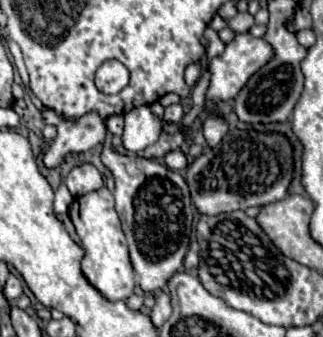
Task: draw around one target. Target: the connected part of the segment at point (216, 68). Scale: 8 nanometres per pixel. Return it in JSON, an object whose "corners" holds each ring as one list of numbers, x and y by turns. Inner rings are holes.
{"corners":[[234,34,234,40,230,44,226,44,224,54,216,56,210,62,212,80,210,80,210,88,206,92,206,102,216,104,218,100,236,98,236,94,244,88,244,84,250,80,250,76,256,74,272,56,274,56,274,50,264,38,254,38,250,34]]}

